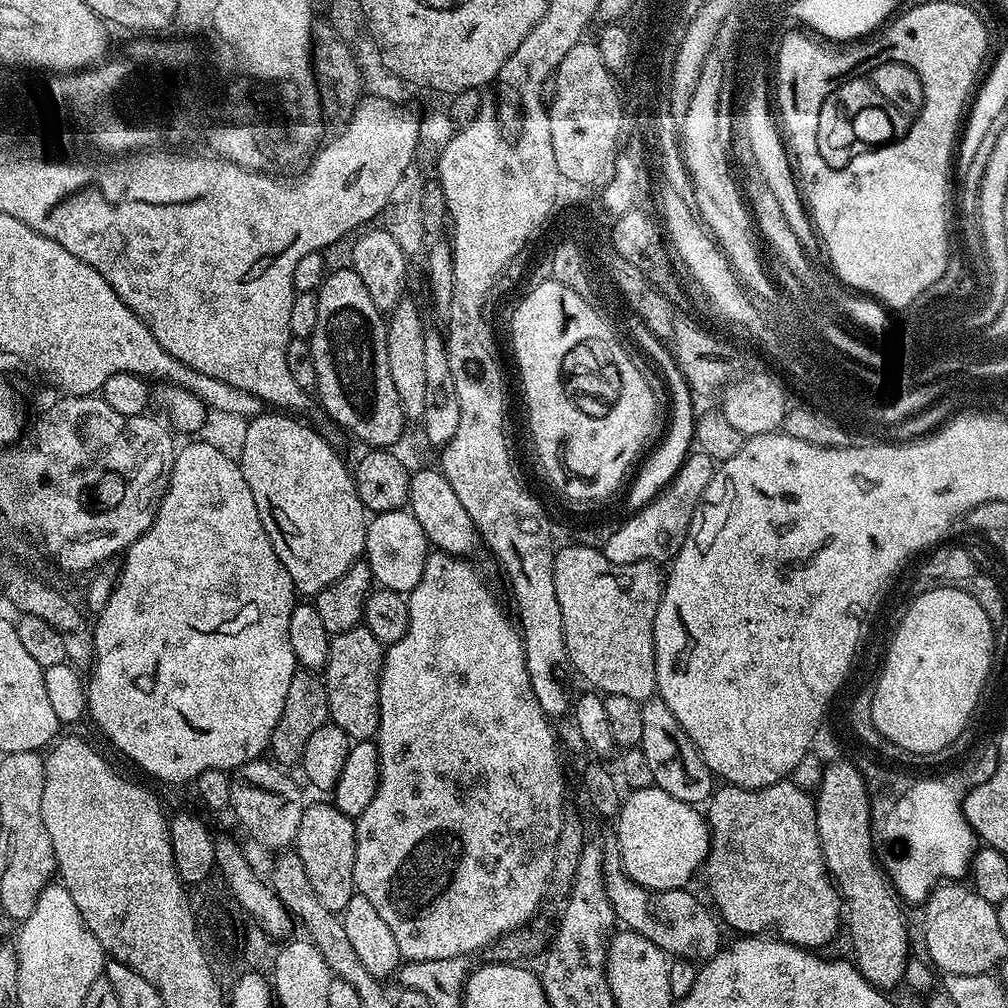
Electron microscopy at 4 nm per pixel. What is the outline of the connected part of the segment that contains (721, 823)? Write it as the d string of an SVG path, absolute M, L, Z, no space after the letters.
M791 782L771 784L765 788L738 788L735 786L720 786L713 791L707 801L706 823L710 833L708 841L708 858L706 861L706 872L708 868L708 892L716 903L715 911L719 919L725 925L736 931L736 934L768 934L773 928L775 935L787 944L796 944L800 948L809 950L820 950L823 944L828 944L836 936L836 931L842 928L842 897L829 873L828 867L824 864L822 846L816 829L816 805L813 797L805 789Z

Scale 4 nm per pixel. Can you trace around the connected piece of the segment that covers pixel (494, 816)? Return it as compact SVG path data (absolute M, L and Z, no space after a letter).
M433 551L428 557L426 566L422 570L422 578L418 586L414 586L412 592L407 593L408 609L410 610L410 622L406 626L406 634L398 638L398 642L387 645L384 654L384 664L380 668L380 689L378 698L380 699L380 721L378 730L375 734L376 749L380 755L380 781L376 787L374 798L362 814L355 817L356 826L356 857L354 858L354 878L356 879L356 892L361 896L370 898L374 910L378 910L378 915L386 921L386 926L390 926L390 934L394 934L394 942L398 942L398 950L405 961L409 960L437 960L438 958L454 958L455 956L471 957L472 952L487 949L496 943L501 936L515 933L526 920L540 908L540 899L545 898L548 892L548 880L551 878L551 871L554 870L554 850L558 841L559 830L562 828L563 810L566 805L564 799L564 772L560 769L560 752L556 749L556 736L552 733L549 717L544 715L542 706L538 706L538 698L534 698L534 690L528 681L528 671L526 670L526 658L524 657L524 641L517 627L508 622L504 617L504 612L500 609L500 604L496 601L496 596L484 585L482 577L476 573L476 568L471 564L471 559L453 556L451 552Z

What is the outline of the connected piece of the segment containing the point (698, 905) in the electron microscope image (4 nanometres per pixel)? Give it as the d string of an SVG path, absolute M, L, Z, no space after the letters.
M609 842L608 845L605 843L602 855L606 898L610 900L617 921L627 931L642 934L642 938L654 942L654 946L658 946L672 958L703 962L717 956L722 947L721 925L711 911L708 913L704 909L704 904L698 897L691 896L684 888L670 888L667 892L658 892L634 882L624 872L620 845L615 842Z

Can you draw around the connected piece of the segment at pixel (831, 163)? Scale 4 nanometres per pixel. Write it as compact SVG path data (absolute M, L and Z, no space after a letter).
M960 2L916 4L909 12L903 12L901 11L891 21L892 25L889 23L879 34L861 39L859 42L848 42L843 46L833 46L831 43L821 42L811 35L808 35L809 37L799 36L799 31L791 31L781 42L780 52L777 53L774 63L774 90L776 86L774 108L778 113L778 124L782 129L783 139L786 141L786 147L794 165L800 195L803 196L813 225L824 242L823 251L826 253L827 259L835 263L837 267L834 271L835 275L860 283L860 288L874 289L873 297L882 305L886 305L888 301L892 300L892 310L897 310L909 298L917 296L918 290L931 284L932 280L940 276L941 269L944 268L945 247L950 243L950 237L948 237L948 171L953 171L958 129L962 124L966 105L973 95L974 85L981 75L980 63L983 62L984 55L988 52L988 32L985 22L978 21L971 14L965 14L964 6Z

